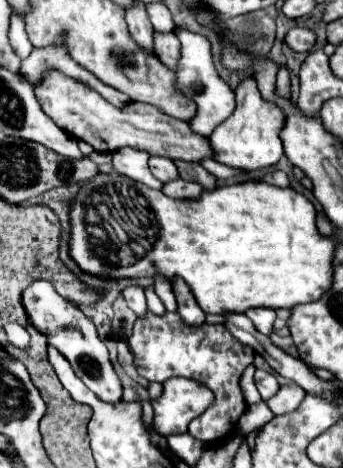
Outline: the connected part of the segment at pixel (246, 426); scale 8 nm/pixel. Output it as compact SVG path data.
M264 402L248 406L246 412L244 412L244 416L238 420L238 432L244 434L244 436L248 436L256 428L268 424L272 418L274 418L274 414L270 412L270 408Z

